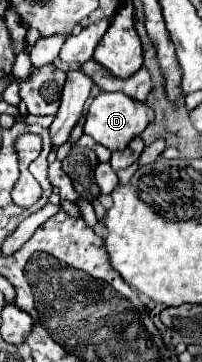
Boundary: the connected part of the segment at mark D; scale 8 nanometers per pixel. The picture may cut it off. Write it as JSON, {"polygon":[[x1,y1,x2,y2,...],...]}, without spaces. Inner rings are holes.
{"polygon":[[100,92,88,108,84,134,92,136,98,144,106,146,112,152,124,150,128,146,128,142,132,138,140,136,152,120,154,120,154,110,146,102,138,102,130,96,126,96,124,92]]}

